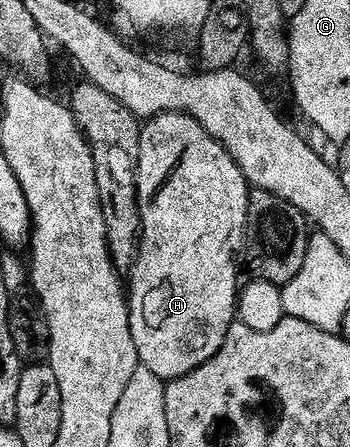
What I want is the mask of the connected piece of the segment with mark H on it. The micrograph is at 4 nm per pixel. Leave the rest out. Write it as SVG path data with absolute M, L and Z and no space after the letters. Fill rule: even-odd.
M175 113L175 114L172 114L172 115L158 115L158 116L157 116L157 117L156 117L156 118L154 118L154 119L152 119L152 120L149 120L149 122L147 122L147 123L146 123L146 124L145 124L145 126L143 126L143 127L142 127L142 140L141 140L141 141L140 141L140 149L139 149L139 150L138 150L138 208L139 208L139 209L140 209L140 217L141 217L141 218L142 218L142 233L141 233L141 236L140 236L140 242L139 242L139 244L138 244L138 259L137 259L137 260L136 260L136 261L135 261L135 263L134 263L134 265L133 265L133 268L132 268L132 270L131 270L131 271L130 271L130 272L129 272L129 275L128 275L128 278L130 278L130 283L129 283L129 279L128 279L128 306L129 306L129 309L130 309L130 328L131 328L131 329L132 329L132 341L133 341L133 342L134 342L134 344L135 344L135 345L136 345L136 353L137 353L137 354L138 354L138 362L139 362L139 364L141 364L141 366L144 366L144 367L146 367L146 368L147 368L147 369L149 369L149 371L151 371L151 372L152 372L152 373L156 373L156 377L160 377L160 378L161 378L161 379L162 379L162 380L163 380L163 381L175 381L175 380L177 380L177 379L183 379L183 378L185 378L185 376L186 376L186 375L191 375L191 374L193 374L193 372L194 372L194 371L195 371L195 370L197 370L197 368L198 368L198 367L203 367L203 366L205 366L205 364L206 364L206 363L207 363L207 362L209 362L209 360L210 360L210 359L212 359L212 358L214 358L214 357L216 357L216 353L217 353L217 352L218 352L218 351L219 351L219 350L220 350L220 349L221 349L221 347L222 347L222 346L223 346L223 345L224 345L224 341L225 341L225 340L226 340L226 338L227 338L227 337L228 337L228 333L229 333L229 332L230 332L230 326L231 326L231 325L233 325L233 323L234 323L234 322L235 322L235 321L236 321L236 308L237 308L237 306L238 306L238 296L239 296L239 294L240 294L240 282L239 282L239 283L238 283L238 259L239 259L239 263L240 263L240 256L241 256L241 255L242 255L242 254L243 254L243 251L244 251L244 248L245 248L245 245L246 245L246 218L247 218L247 217L248 217L248 213L249 213L249 212L250 212L250 196L251 196L251 194L252 194L252 188L251 188L251 186L250 186L250 184L249 184L249 183L247 183L247 182L246 182L246 179L245 179L245 178L244 178L244 176L243 176L243 175L242 175L242 174L241 174L241 173L240 173L240 169L239 169L239 168L238 168L238 166L237 166L237 165L236 165L236 163L235 163L235 162L234 162L234 161L232 161L232 157L231 157L231 156L230 156L230 154L229 154L229 153L227 153L227 151L225 151L225 149L223 149L223 148L222 148L222 146L220 146L220 145L219 145L219 144L218 144L218 143L217 143L217 142L216 142L216 140L215 140L215 139L214 139L214 138L212 138L212 136L211 136L211 135L209 135L209 133L208 133L208 132L207 132L207 131L206 131L206 130L204 130L204 128L202 128L202 127L201 127L201 125L200 125L200 124L198 124L198 123L197 123L197 122L196 122L196 121L195 121L195 119L194 119L194 118L192 118L192 117L191 117L191 116L190 116L190 115L184 115L184 114L181 114L181 113Z

